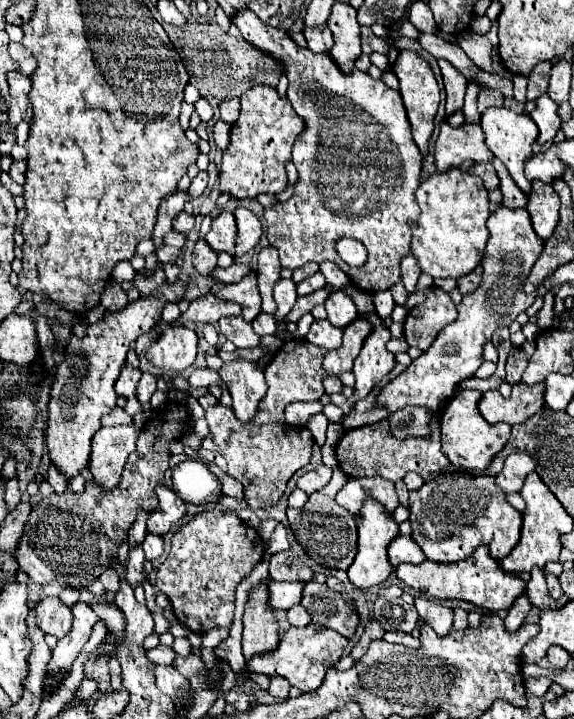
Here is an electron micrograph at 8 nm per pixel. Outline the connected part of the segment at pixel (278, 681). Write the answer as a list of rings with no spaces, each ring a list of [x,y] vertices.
[[[271,678],[271,686],[269,686],[269,694],[275,698],[289,698],[289,682],[285,682],[285,678]]]

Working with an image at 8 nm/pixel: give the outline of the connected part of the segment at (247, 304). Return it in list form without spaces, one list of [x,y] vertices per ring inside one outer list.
[[[255,272],[245,276],[241,282],[223,286],[217,292],[217,296],[221,296],[223,300],[233,300],[233,302],[241,304],[241,308],[243,308],[241,316],[247,322],[253,322],[261,314],[261,294],[257,290],[257,274]]]

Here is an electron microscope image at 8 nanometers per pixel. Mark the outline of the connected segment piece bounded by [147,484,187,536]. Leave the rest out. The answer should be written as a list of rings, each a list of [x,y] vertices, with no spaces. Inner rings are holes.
[[[165,484],[157,488],[157,496],[159,496],[159,506],[147,518],[147,532],[155,536],[165,536],[169,528],[187,514],[187,510],[185,502],[181,502],[181,498],[177,498],[177,494],[173,494],[173,490],[169,490]]]

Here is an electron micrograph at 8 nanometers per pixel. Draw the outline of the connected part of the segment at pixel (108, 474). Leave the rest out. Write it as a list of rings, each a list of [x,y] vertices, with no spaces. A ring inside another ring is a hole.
[[[133,424],[127,426],[113,426],[113,428],[99,428],[91,440],[91,456],[89,456],[89,470],[97,482],[101,482],[103,490],[111,490],[113,482],[119,482],[127,456],[135,450],[139,428]]]

